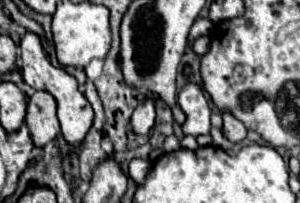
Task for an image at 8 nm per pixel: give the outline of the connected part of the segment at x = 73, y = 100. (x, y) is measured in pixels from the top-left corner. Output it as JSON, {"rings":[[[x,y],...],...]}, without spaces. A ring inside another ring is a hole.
{"rings":[[[26,32],[20,40],[20,72],[22,72],[22,78],[28,86],[32,86],[34,90],[44,90],[44,92],[50,92],[58,104],[58,120],[60,120],[60,126],[62,126],[62,136],[64,140],[74,146],[76,150],[80,148],[80,144],[84,142],[90,126],[92,126],[92,120],[94,120],[94,110],[90,106],[90,102],[84,98],[84,94],[78,90],[78,82],[74,76],[70,76],[64,68],[56,68],[50,64],[48,56],[44,54],[42,50],[42,44],[40,44],[40,38],[32,32]]]}

